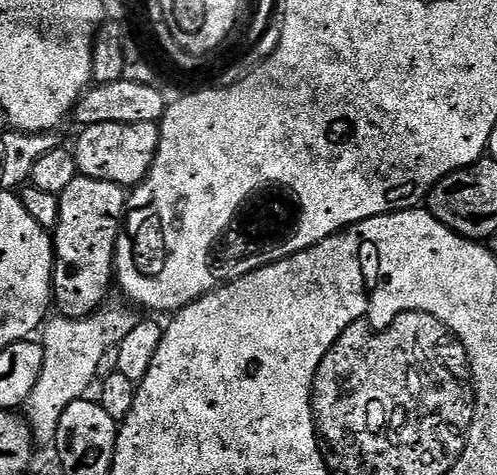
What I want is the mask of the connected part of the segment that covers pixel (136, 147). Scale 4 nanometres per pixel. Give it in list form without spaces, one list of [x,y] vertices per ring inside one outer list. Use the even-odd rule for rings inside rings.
[[[156,122],[147,124],[95,124],[86,126],[77,138],[75,153],[78,171],[84,177],[107,180],[126,188],[136,188],[145,181],[157,156],[161,128]]]

